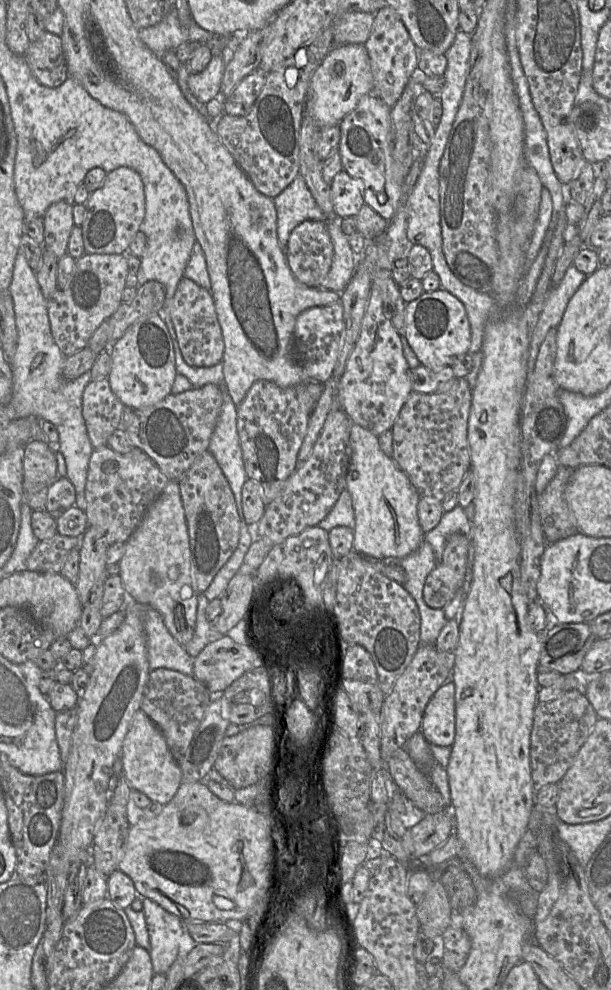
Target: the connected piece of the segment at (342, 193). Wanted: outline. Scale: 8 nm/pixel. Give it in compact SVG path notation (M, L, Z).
M342 170L330 183L330 196L338 218L355 217L365 203L362 182Z

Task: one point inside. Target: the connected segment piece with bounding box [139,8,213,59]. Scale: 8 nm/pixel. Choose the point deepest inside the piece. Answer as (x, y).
(168, 34)

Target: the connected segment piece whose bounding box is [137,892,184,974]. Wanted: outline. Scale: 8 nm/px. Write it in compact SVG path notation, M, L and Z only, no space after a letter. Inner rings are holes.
M138 892L137 898L143 902L154 973L166 974L178 956L184 924L177 916L166 911L153 900L139 895Z

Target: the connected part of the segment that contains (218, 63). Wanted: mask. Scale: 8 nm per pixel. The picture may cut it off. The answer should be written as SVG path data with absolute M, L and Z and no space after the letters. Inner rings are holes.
M214 54L203 71L190 74L188 86L199 101L207 104L220 96L225 66L222 54Z

